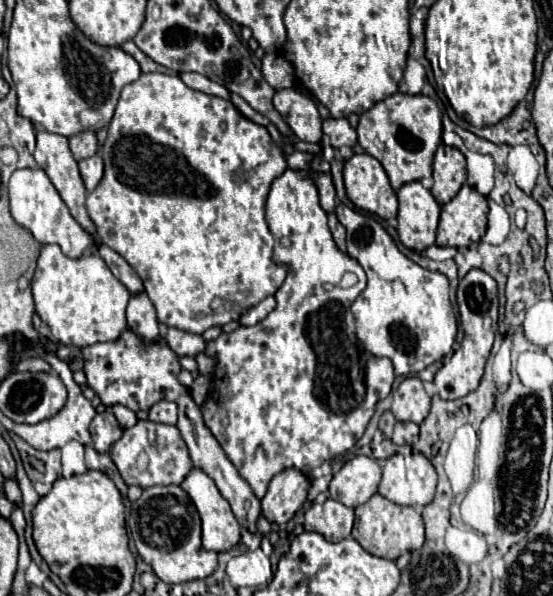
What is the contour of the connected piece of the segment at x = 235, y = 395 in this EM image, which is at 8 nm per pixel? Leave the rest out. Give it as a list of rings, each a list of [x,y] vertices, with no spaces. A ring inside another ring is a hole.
[[[286,170],[274,180],[266,200],[266,220],[276,240],[274,256],[288,266],[284,284],[276,290],[276,308],[256,326],[238,326],[232,334],[220,334],[206,344],[206,354],[216,356],[214,394],[202,404],[202,414],[226,456],[238,474],[250,484],[256,498],[262,500],[270,480],[284,468],[300,468],[310,474],[324,460],[350,450],[364,434],[378,400],[386,398],[394,382],[394,366],[388,358],[374,358],[374,384],[366,382],[362,364],[362,346],[356,338],[350,304],[366,288],[362,266],[348,254],[340,252],[328,230],[326,212],[320,206],[316,186],[306,172]],[[354,272],[358,282],[350,288],[338,288],[340,274]]]

